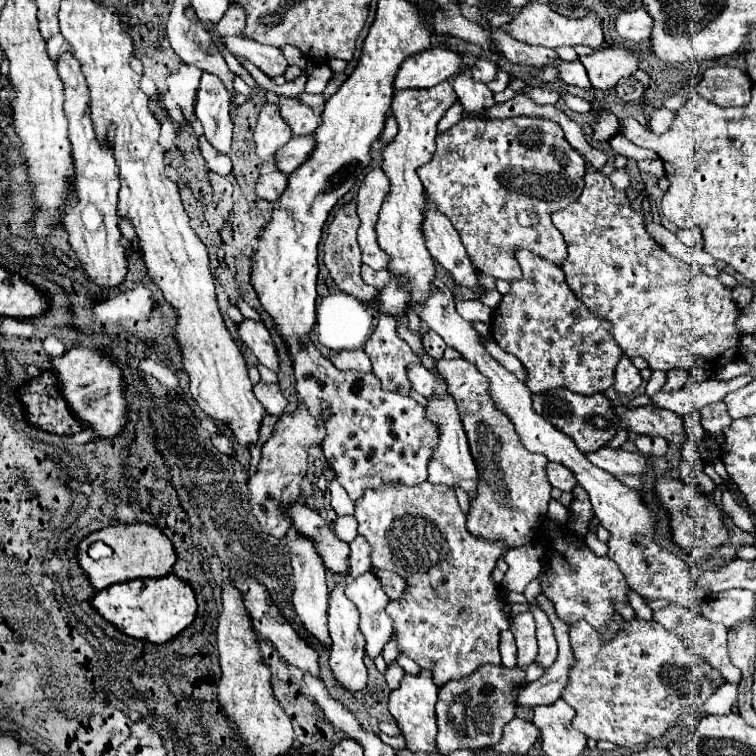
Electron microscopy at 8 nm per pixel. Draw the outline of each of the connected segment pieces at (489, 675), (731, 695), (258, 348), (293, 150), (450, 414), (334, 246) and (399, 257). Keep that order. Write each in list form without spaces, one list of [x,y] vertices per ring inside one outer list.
[[[480,665],[470,677],[458,681],[448,681],[442,685],[436,719],[438,719],[438,753],[448,755],[454,749],[474,749],[490,747],[502,739],[502,727],[514,717],[518,693],[528,685],[526,671],[520,667],[500,665]]]
[[[726,683],[718,689],[718,693],[712,693],[710,699],[702,705],[702,713],[706,715],[726,715],[732,711],[734,703],[738,699],[738,691],[734,683]]]
[[[244,319],[238,327],[238,333],[242,341],[250,347],[250,351],[258,357],[262,365],[266,365],[272,371],[280,371],[280,359],[278,359],[278,349],[270,337],[270,331],[264,327],[262,321],[252,321]]]
[[[292,137],[280,151],[278,151],[278,169],[284,173],[294,173],[306,159],[308,153],[314,153],[314,137]]]
[[[450,395],[446,397],[432,397],[428,399],[430,405],[426,407],[426,413],[430,417],[430,421],[434,421],[434,425],[438,425],[438,445],[434,447],[434,455],[430,457],[430,465],[428,465],[428,481],[432,485],[446,485],[446,487],[462,487],[470,499],[478,497],[478,469],[474,465],[474,459],[470,457],[470,449],[468,449],[468,439],[466,433],[462,429],[458,411],[456,411],[456,403]]]
[[[350,201],[346,205],[342,205],[332,223],[328,225],[328,237],[324,241],[324,263],[330,271],[330,277],[334,279],[334,283],[340,287],[340,291],[348,293],[348,295],[354,295],[356,299],[360,299],[362,303],[366,305],[378,305],[378,289],[366,285],[360,277],[360,265],[362,265],[362,259],[360,259],[360,247],[358,247],[358,241],[356,241],[356,229],[358,229],[358,215],[356,215],[356,205]]]
[[[442,81],[428,89],[402,89],[394,95],[392,113],[400,125],[398,135],[382,151],[384,163],[382,169],[388,175],[392,187],[386,195],[386,201],[380,209],[380,219],[376,223],[378,243],[384,253],[390,257],[388,269],[406,283],[410,291],[410,301],[406,309],[406,327],[412,333],[420,333],[422,319],[416,313],[418,305],[426,303],[426,297],[432,293],[432,281],[436,275],[436,263],[426,249],[426,235],[422,229],[424,217],[424,187],[416,175],[416,169],[434,157],[434,141],[438,135],[438,121],[446,109],[456,101],[456,93],[448,81]]]

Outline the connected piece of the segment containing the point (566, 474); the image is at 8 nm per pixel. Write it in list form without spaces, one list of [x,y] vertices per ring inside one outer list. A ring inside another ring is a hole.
[[[548,463],[546,473],[548,473],[550,485],[560,491],[574,491],[574,487],[578,485],[578,481],[574,481],[574,473],[570,473],[570,469],[566,469],[564,465]]]

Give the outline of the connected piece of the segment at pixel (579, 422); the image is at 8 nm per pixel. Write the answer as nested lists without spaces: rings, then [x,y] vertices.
[[[552,389],[550,393],[534,393],[532,401],[534,401],[534,411],[542,415],[546,421],[550,421],[556,429],[572,437],[576,447],[584,455],[594,453],[600,447],[604,447],[610,439],[614,439],[620,427],[620,419],[614,413],[612,401],[604,393],[576,395],[576,393],[570,393],[568,389]]]

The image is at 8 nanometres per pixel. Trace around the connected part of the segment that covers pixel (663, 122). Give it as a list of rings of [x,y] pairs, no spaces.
[[[660,107],[654,111],[654,117],[650,117],[650,129],[660,135],[660,133],[666,133],[672,125],[672,119],[674,119],[674,111],[666,109],[666,107]]]

